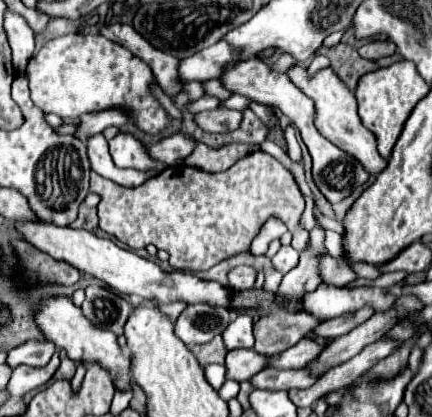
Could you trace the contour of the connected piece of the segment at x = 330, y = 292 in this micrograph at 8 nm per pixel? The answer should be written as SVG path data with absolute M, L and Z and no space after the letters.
M322 283L316 293L308 293L304 301L300 303L302 311L312 313L320 321L340 317L348 311L356 311L364 305L372 305L376 311L390 309L394 305L396 297L390 293L384 293L376 287L362 287L362 289L342 289L334 285Z

